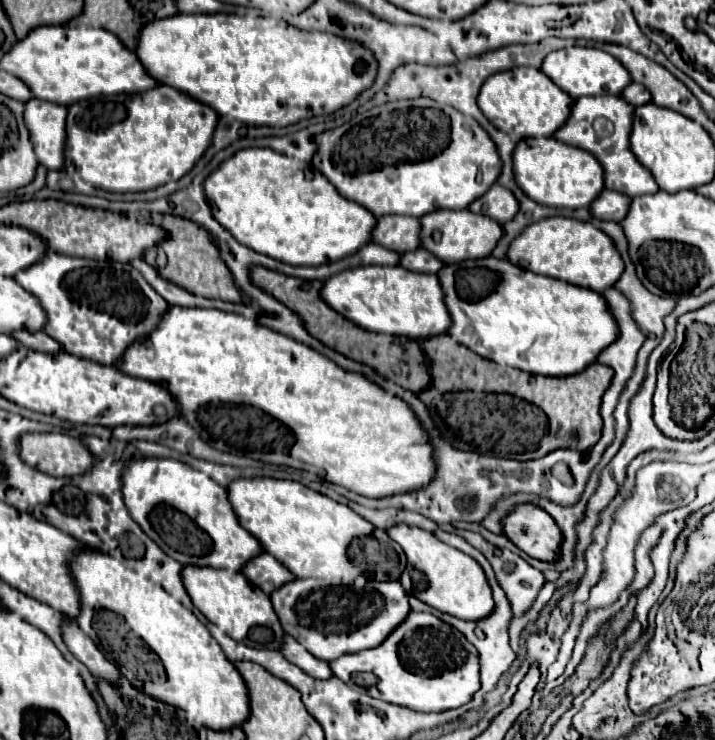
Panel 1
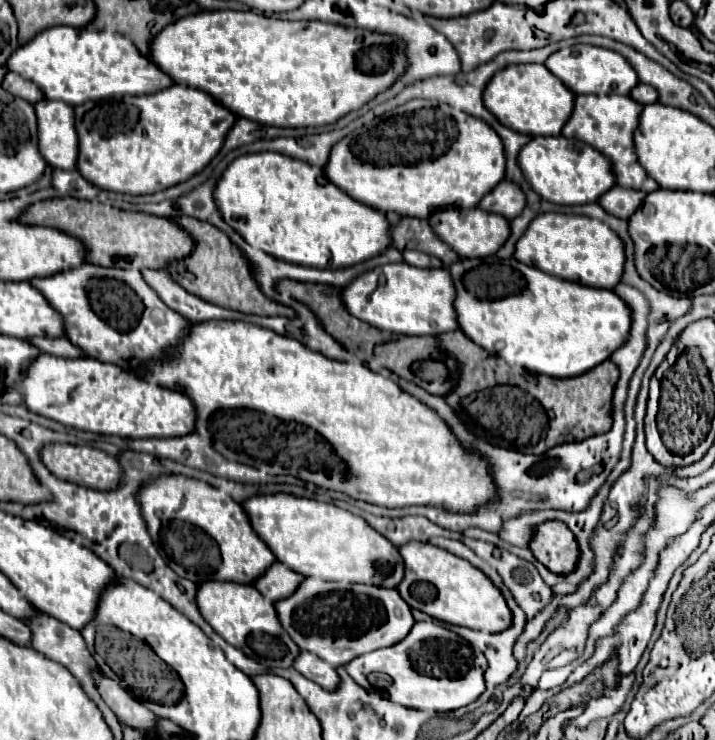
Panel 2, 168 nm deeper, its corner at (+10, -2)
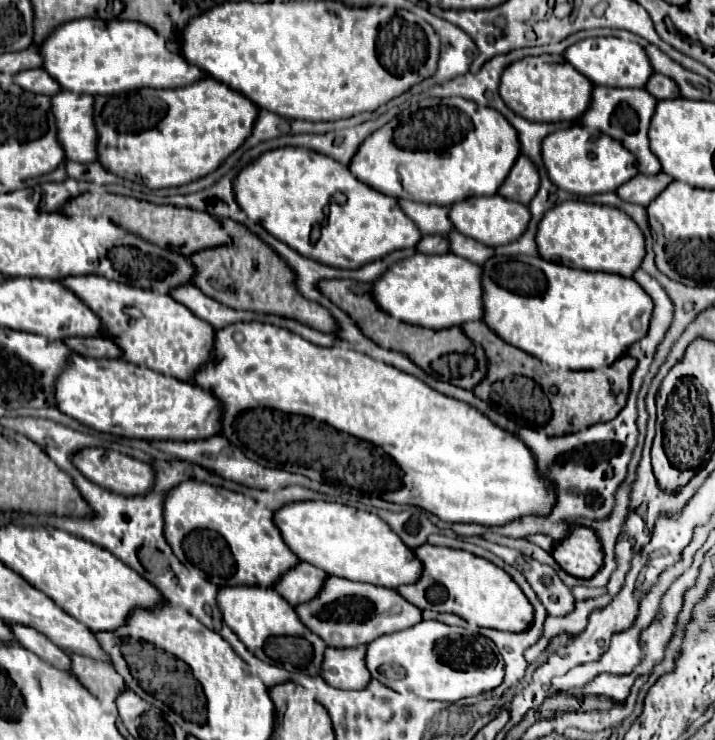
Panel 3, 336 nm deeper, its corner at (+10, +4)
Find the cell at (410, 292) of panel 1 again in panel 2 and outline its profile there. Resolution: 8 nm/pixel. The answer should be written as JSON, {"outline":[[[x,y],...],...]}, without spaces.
{"outline":[[[393,263],[393,265],[383,265],[367,271],[365,275],[359,275],[355,283],[347,285],[343,289],[343,299],[345,307],[349,307],[349,313],[355,315],[357,319],[383,329],[383,331],[393,331],[401,335],[441,335],[445,331],[453,331],[459,327],[457,323],[457,313],[453,307],[455,301],[455,285],[451,279],[451,273],[447,267],[441,269],[419,269],[409,263]]]}

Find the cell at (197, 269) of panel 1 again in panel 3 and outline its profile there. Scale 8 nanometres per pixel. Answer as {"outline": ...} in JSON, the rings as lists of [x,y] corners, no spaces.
{"outline":[[[223,219],[221,227],[229,233],[231,243],[191,255],[195,267],[193,285],[197,289],[201,289],[205,295],[213,297],[215,301],[231,309],[289,317],[323,333],[331,333],[337,329],[329,311],[325,311],[319,303],[307,301],[305,297],[299,295],[299,291],[293,285],[293,271],[275,255],[271,247],[267,247],[259,237],[249,233],[241,223]]]}

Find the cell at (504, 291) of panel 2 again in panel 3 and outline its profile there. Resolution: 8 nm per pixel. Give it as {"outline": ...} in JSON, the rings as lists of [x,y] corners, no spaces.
{"outline":[[[493,255],[483,265],[483,321],[509,345],[525,349],[525,353],[563,369],[601,369],[623,357],[627,347],[639,341],[649,327],[653,303],[649,295],[631,279],[611,273],[593,273],[569,269],[541,257],[529,255]]]}

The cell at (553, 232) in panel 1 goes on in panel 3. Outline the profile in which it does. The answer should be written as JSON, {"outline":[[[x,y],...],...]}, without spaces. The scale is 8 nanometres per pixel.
{"outline":[[[563,201],[549,209],[539,221],[535,243],[537,253],[545,261],[583,271],[607,271],[621,277],[631,277],[645,257],[645,237],[623,211],[585,201]]]}

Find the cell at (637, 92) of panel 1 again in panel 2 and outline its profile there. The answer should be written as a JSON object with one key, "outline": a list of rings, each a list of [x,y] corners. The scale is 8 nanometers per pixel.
{"outline":[[[639,83],[635,89],[633,89],[633,95],[631,95],[635,101],[643,103],[643,105],[649,105],[649,103],[657,103],[659,99],[659,93],[655,87],[651,85],[645,85],[645,83]]]}

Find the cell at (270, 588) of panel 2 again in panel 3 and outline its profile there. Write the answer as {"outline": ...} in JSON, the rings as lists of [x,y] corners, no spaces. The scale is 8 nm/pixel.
{"outline":[[[299,563],[291,567],[281,579],[273,585],[273,589],[291,605],[299,605],[303,601],[313,599],[313,595],[321,589],[325,573],[309,563]]]}

